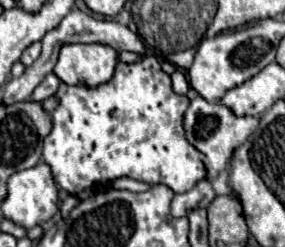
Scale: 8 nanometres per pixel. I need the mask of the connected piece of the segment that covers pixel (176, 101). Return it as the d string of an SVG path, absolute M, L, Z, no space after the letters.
M146 55L142 61L136 63L120 61L116 65L114 77L98 87L70 87L66 83L60 83L56 97L58 107L50 115L52 131L44 139L42 157L44 163L50 165L54 181L70 195L78 195L94 183L114 181L120 177L130 177L148 185L162 183L174 193L184 193L206 177L202 153L196 147L192 147L184 137L182 115L188 109L190 101L188 97L172 93L170 77L162 71L154 55Z

